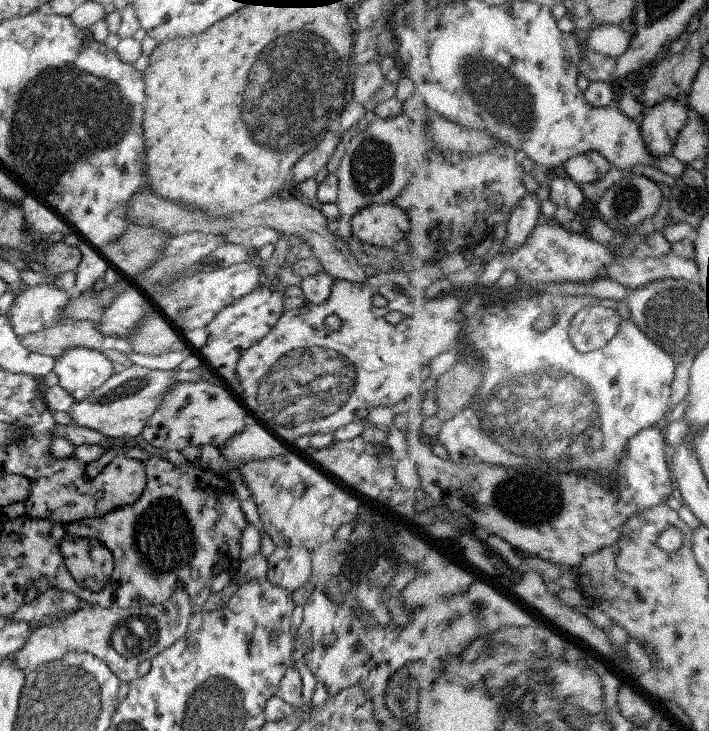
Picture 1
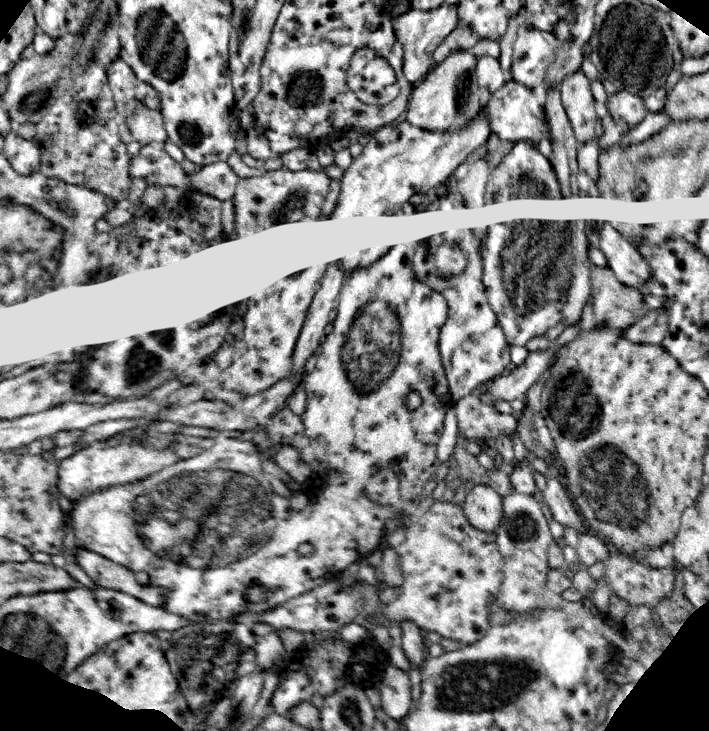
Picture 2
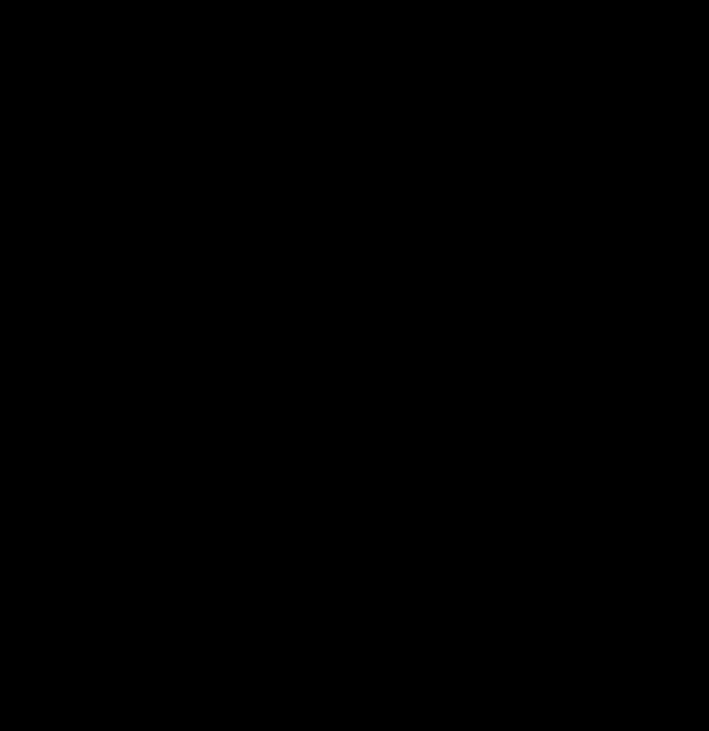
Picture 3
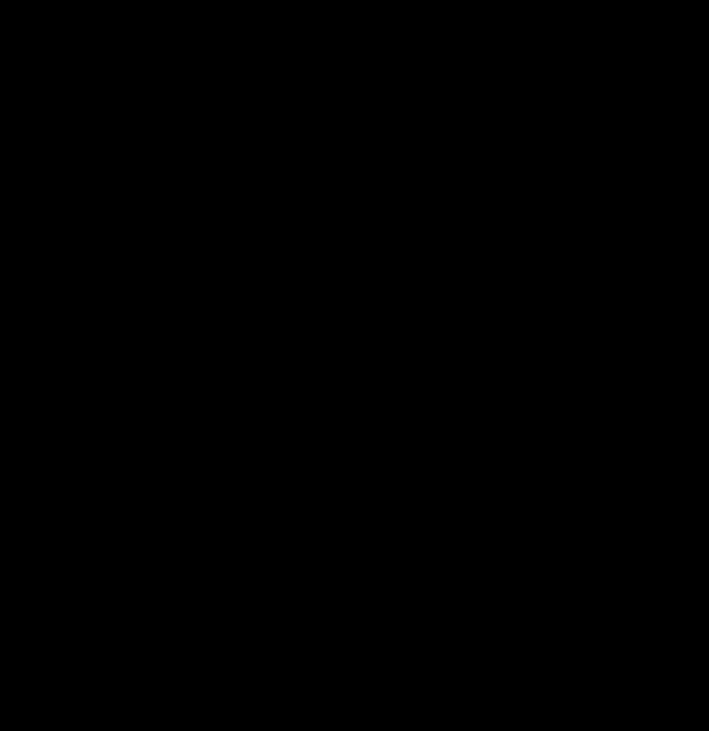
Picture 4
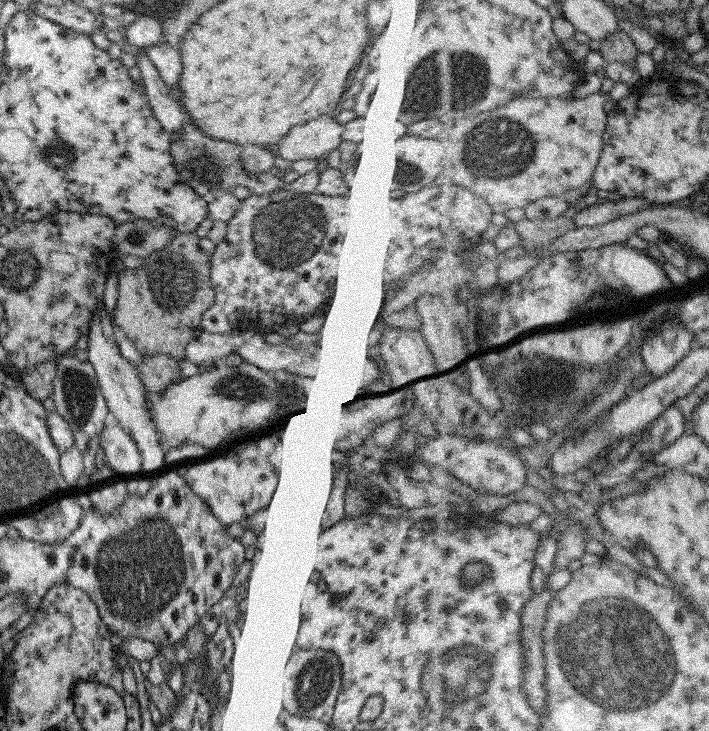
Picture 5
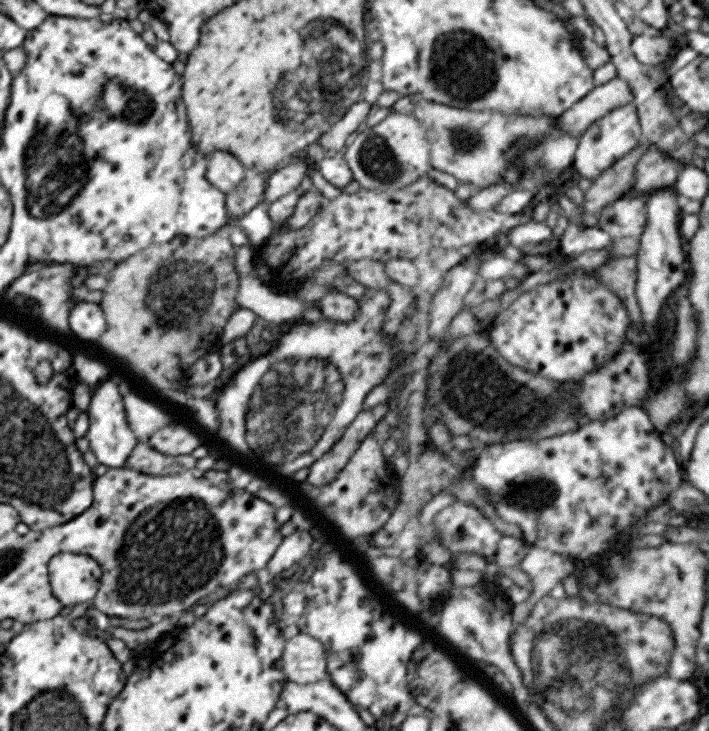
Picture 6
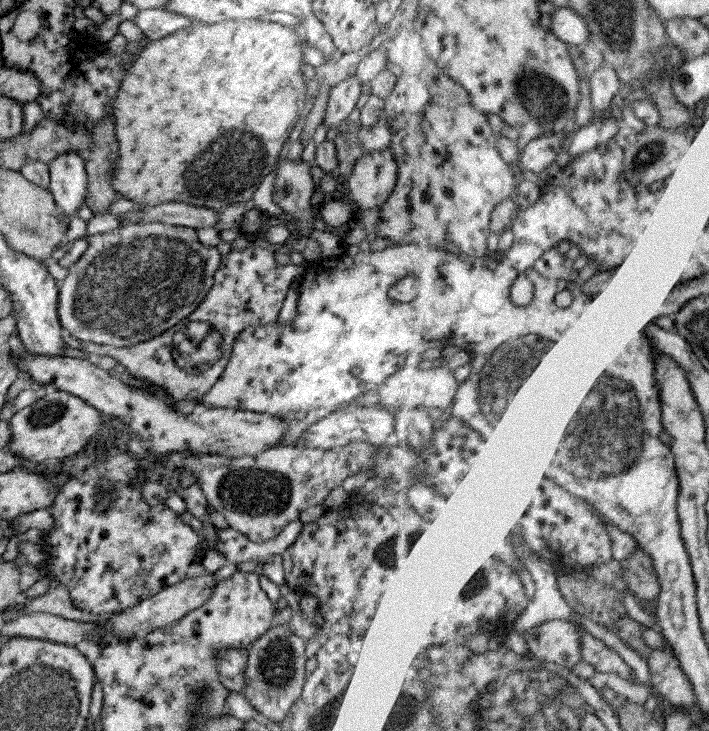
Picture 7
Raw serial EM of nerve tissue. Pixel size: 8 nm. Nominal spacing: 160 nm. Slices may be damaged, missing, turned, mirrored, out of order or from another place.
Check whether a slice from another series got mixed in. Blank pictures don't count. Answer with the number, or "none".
none

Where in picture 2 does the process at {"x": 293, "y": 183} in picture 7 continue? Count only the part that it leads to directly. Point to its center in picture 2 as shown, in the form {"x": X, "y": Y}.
{"x": 476, "y": 419}

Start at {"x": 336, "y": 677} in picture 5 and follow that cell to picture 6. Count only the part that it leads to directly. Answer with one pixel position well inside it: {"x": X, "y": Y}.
{"x": 303, "y": 661}

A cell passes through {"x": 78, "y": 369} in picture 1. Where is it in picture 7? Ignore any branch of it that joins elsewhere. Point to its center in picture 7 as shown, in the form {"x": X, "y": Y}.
{"x": 33, "y": 293}

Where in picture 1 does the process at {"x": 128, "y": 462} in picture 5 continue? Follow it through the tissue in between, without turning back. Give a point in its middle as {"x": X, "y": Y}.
{"x": 193, "y": 413}

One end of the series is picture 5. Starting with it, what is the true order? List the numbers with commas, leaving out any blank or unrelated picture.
5, 6, 1, 2, 7

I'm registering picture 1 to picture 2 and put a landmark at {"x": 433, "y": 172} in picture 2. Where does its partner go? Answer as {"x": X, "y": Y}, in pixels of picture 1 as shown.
{"x": 174, "y": 384}

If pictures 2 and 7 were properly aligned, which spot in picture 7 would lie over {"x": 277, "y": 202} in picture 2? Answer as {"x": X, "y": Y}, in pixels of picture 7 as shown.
{"x": 259, "y": 505}

